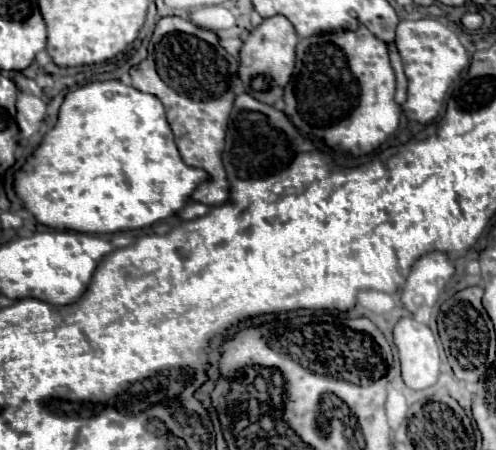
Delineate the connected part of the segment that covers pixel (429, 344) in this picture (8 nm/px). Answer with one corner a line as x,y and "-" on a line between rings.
401,318
393,328
399,350
403,382
411,390
425,390
439,378
439,348
429,326
413,318

